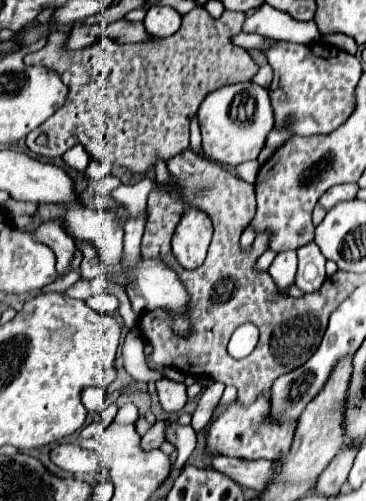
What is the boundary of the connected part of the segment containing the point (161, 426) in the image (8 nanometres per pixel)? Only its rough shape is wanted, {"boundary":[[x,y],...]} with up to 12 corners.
{"boundary":[[156,421],[142,437],[144,449],[154,449],[164,443],[168,421]]}

